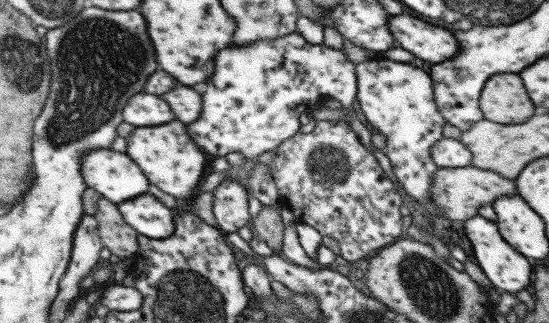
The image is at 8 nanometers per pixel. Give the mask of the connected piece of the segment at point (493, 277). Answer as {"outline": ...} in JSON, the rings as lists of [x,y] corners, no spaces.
{"outline":[[[479,215],[463,221],[463,230],[470,241],[472,254],[478,266],[495,290],[503,290],[510,294],[530,287],[530,264],[524,260],[519,252],[516,252],[497,231],[494,222],[481,218]]]}

